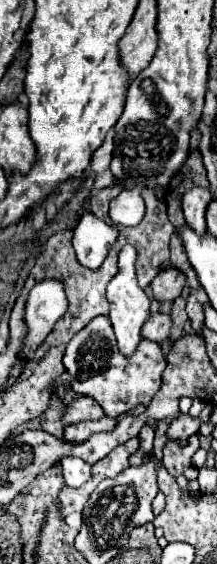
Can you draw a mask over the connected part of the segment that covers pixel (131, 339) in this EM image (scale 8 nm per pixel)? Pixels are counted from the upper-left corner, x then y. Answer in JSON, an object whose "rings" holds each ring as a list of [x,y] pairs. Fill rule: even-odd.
{"rings":[[[124,245],[118,253],[118,273],[112,277],[112,281],[106,287],[106,295],[108,295],[108,303],[110,303],[110,315],[108,317],[114,325],[118,349],[122,351],[122,355],[134,353],[138,341],[142,339],[140,329],[142,329],[144,321],[150,317],[150,299],[148,299],[146,291],[140,289],[140,285],[136,283],[134,263],[136,263],[136,249],[132,245]]]}

